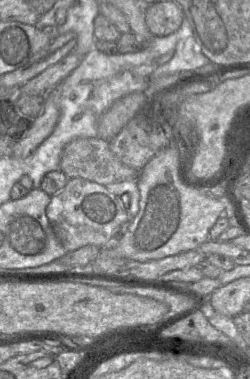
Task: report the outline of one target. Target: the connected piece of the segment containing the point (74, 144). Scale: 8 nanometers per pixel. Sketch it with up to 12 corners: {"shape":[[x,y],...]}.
{"shape":[[78,137],[63,149],[60,170],[108,185],[137,181],[109,141]]}

